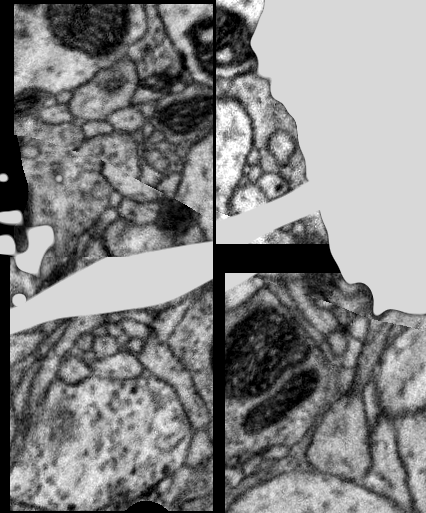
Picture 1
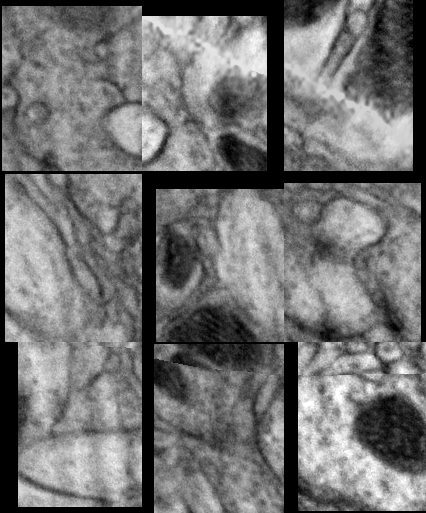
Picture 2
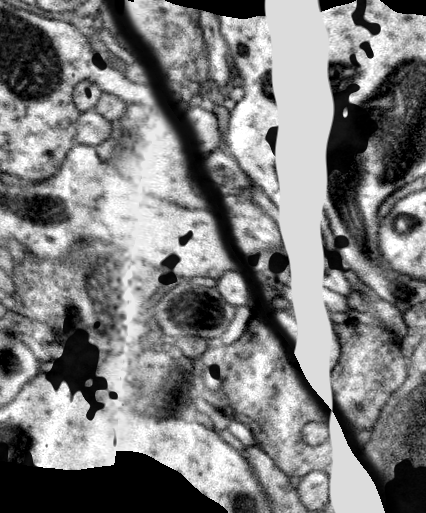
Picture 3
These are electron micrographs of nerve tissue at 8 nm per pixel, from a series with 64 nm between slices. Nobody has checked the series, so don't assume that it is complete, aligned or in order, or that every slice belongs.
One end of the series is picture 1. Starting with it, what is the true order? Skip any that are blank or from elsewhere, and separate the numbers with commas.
1, 2, 3

